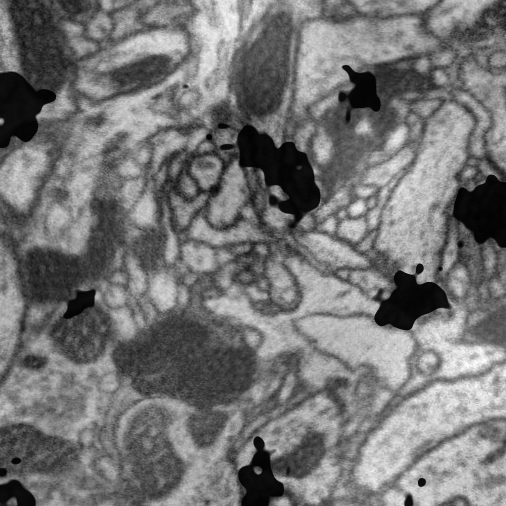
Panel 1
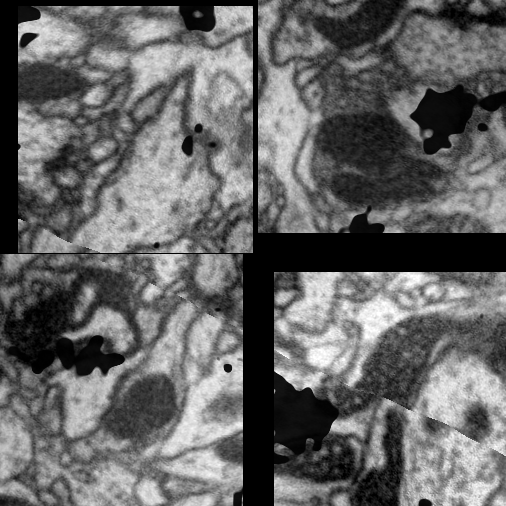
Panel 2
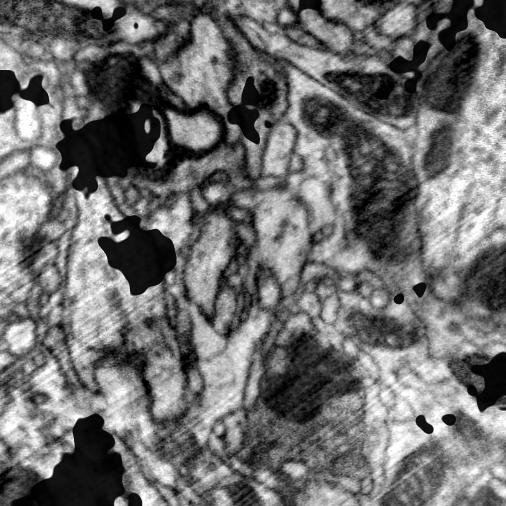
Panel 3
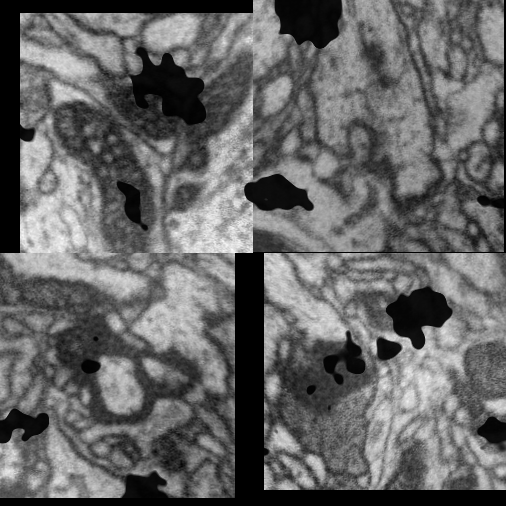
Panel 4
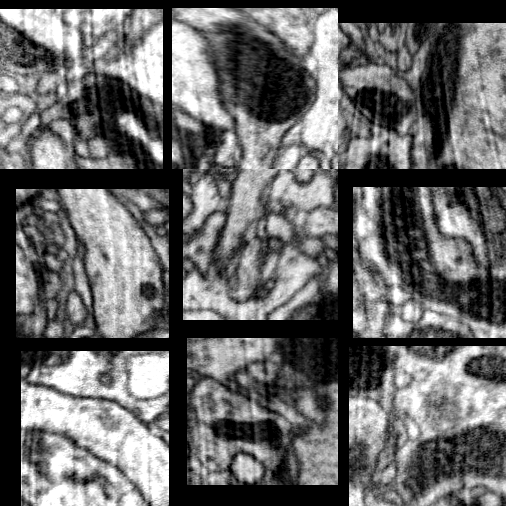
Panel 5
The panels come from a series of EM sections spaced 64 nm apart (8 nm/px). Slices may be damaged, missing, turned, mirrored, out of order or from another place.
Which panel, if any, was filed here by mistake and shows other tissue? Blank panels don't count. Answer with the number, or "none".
none

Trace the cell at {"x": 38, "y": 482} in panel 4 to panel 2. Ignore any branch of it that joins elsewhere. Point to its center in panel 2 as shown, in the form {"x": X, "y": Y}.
{"x": 68, "y": 178}

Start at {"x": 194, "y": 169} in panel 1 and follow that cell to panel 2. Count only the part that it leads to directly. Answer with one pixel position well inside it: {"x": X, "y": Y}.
{"x": 230, "y": 340}

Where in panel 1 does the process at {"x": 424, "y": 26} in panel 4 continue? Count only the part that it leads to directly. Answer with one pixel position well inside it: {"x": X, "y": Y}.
{"x": 262, "y": 77}

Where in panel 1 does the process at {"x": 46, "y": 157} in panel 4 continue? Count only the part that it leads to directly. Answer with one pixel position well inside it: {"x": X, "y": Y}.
{"x": 234, "y": 188}

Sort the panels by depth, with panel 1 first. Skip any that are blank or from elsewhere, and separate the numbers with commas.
1, 5, 2, 3, 4

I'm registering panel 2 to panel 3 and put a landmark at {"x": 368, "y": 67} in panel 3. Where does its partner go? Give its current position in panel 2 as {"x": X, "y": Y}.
{"x": 297, "y": 483}

